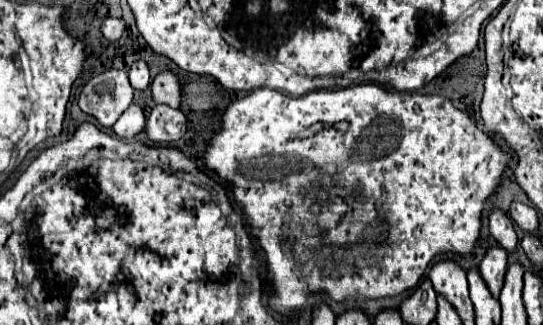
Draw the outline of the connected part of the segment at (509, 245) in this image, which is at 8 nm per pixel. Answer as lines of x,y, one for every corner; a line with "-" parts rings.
495,209
491,215
489,215
489,229
491,229
491,235
495,237
495,241
507,251
507,253
515,253
517,251
517,233
513,229
513,221
501,213
499,209

